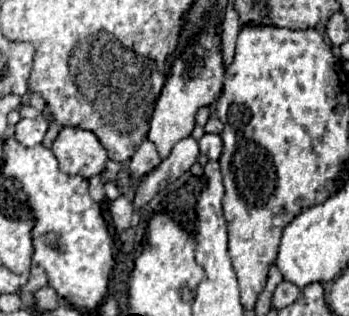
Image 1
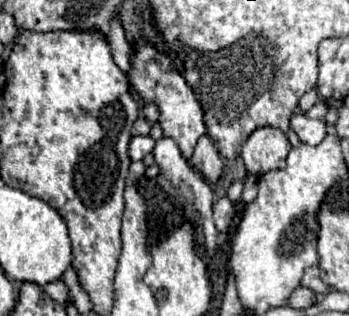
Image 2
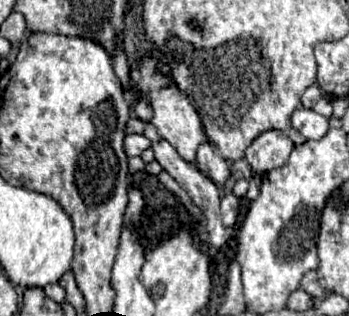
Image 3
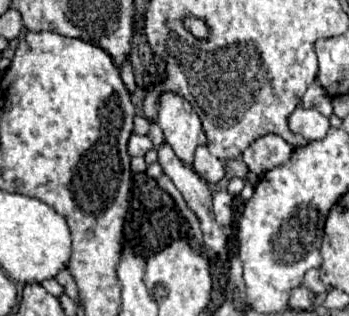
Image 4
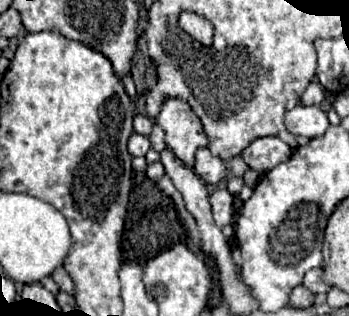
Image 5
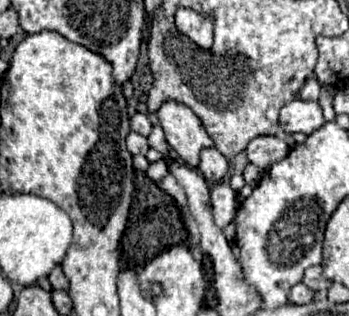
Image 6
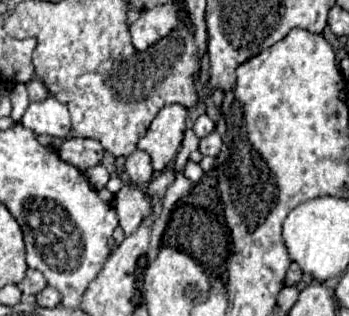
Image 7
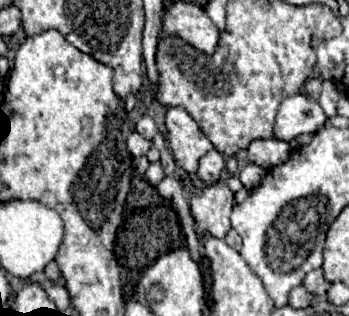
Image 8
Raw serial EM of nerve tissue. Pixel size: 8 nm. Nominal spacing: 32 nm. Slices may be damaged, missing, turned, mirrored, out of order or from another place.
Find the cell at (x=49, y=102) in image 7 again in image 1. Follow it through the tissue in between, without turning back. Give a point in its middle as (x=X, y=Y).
(x=30, y=133)

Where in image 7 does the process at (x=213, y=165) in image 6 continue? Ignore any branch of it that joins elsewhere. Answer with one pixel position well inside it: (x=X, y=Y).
(x=136, y=167)

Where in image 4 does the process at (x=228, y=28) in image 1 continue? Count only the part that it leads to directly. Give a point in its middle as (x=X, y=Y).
(x=127, y=72)

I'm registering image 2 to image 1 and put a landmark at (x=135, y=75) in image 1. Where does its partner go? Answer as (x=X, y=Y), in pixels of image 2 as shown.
(x=217, y=71)

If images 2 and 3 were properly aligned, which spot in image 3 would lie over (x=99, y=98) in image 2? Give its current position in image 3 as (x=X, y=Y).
(x=93, y=99)

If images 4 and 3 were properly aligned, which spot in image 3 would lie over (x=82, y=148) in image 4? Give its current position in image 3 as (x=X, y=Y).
(x=80, y=147)

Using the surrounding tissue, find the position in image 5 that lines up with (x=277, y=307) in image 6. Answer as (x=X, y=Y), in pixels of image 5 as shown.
(x=278, y=309)

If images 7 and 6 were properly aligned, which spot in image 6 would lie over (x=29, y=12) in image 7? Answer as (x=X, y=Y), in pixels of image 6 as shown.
(x=322, y=11)

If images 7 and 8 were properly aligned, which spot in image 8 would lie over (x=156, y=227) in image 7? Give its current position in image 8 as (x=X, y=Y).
(x=192, y=227)

